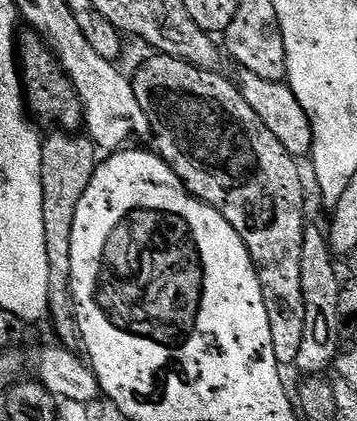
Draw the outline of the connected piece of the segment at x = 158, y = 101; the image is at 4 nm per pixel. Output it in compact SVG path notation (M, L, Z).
M161 54L151 55L151 60L146 60L138 68L138 73L132 76L134 94L136 102L140 104L140 110L144 112L144 118L148 118L150 136L154 140L153 147L156 149L162 161L181 178L186 189L191 192L197 200L202 200L208 206L212 206L224 219L230 223L232 230L240 234L244 246L254 263L254 269L260 282L260 290L264 298L264 306L268 310L268 326L272 330L272 354L276 354L276 362L279 366L293 365L296 354L300 352L300 338L304 336L304 294L300 290L300 254L302 253L302 234L304 223L302 224L302 184L298 181L298 168L295 157L290 156L274 140L274 136L256 118L256 114L242 100L242 95L238 93L233 79L225 80L221 76L221 71L207 70L192 66L186 60L163 56Z

